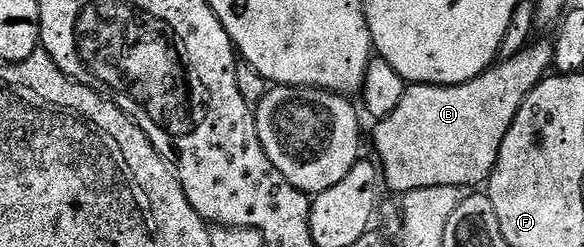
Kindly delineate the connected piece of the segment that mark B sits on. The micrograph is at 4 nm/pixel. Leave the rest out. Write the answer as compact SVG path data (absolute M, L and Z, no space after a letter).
M548 39L530 43L528 47L522 49L521 52L515 54L509 60L502 59L500 62L494 63L488 72L484 72L482 76L476 76L471 82L466 84L456 84L455 86L439 86L438 84L409 84L406 87L403 98L399 102L399 106L395 106L392 114L387 114L387 118L376 121L377 129L373 132L373 146L377 150L376 159L379 161L379 167L383 177L384 187L390 188L393 192L404 194L406 192L414 192L415 190L427 190L427 186L455 186L473 190L476 184L484 185L488 181L489 176L493 173L495 162L499 158L499 150L503 146L503 138L507 138L507 130L511 130L511 126L515 122L515 114L519 114L519 106L523 106L523 102L527 98L527 94L531 94L531 90L535 90L535 86L540 80L544 80L550 69L553 68L553 45Z

